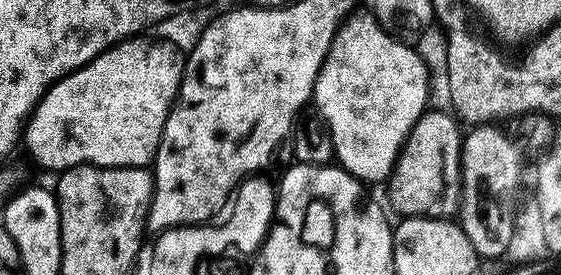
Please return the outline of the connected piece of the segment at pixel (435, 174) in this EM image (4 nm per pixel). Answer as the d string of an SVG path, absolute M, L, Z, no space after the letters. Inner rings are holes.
M435 107L429 108L418 123L414 123L386 182L388 201L400 212L401 218L427 217L437 212L436 208L444 197L444 157L449 157L452 163L460 160L462 129L459 127L451 112L443 113Z

